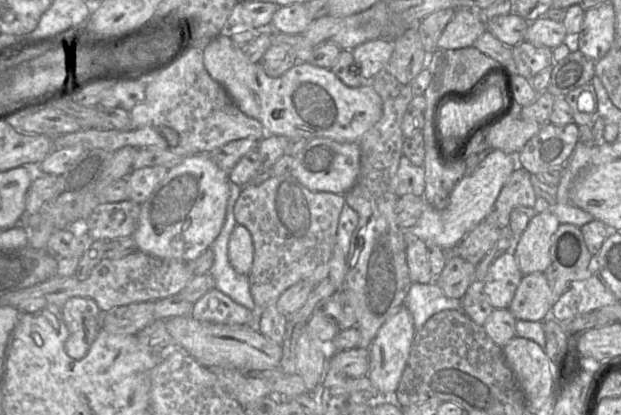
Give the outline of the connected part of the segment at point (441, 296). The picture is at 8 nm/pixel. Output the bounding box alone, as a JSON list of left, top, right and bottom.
[404,281,461,330]

